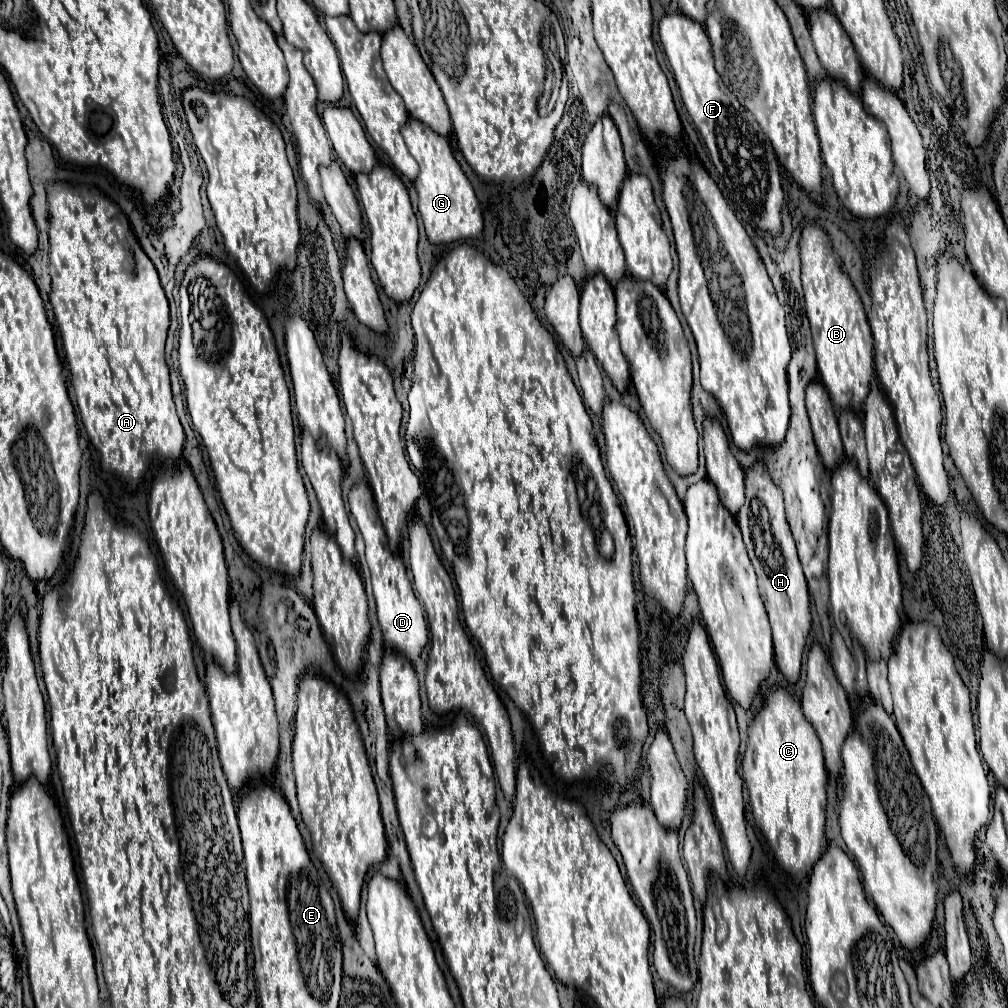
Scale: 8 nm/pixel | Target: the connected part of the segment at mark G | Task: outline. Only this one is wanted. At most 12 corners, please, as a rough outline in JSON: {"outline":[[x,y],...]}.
{"outline":[[402,128],[430,244],[482,238],[476,194],[446,138]]}

